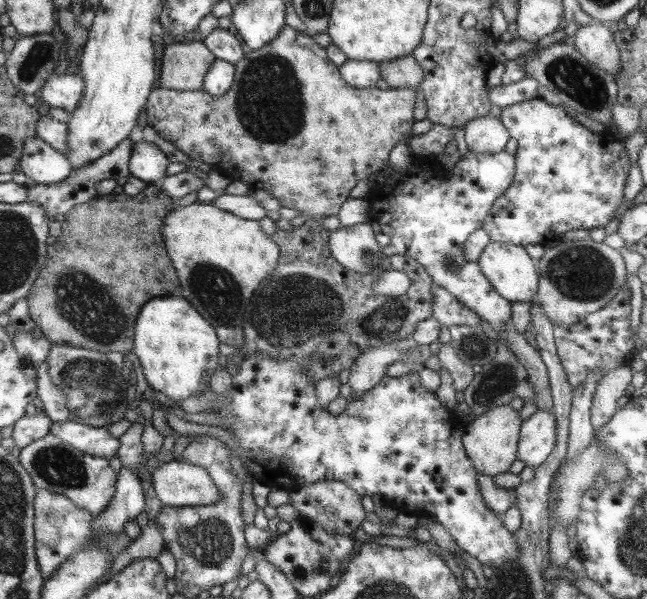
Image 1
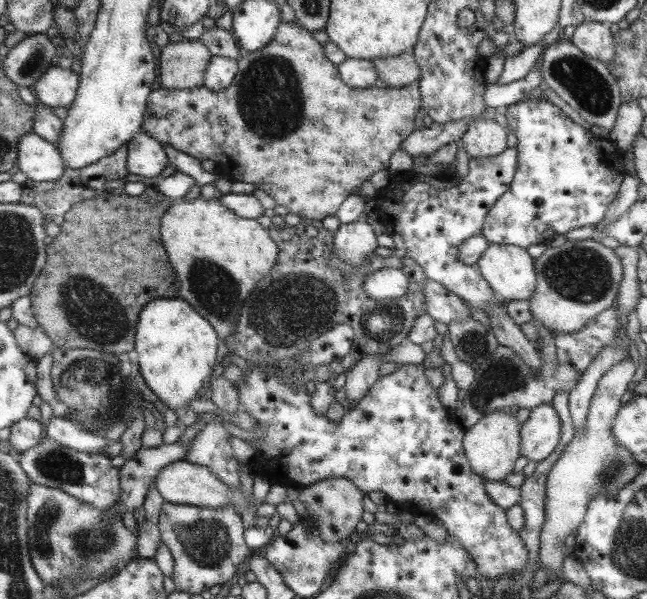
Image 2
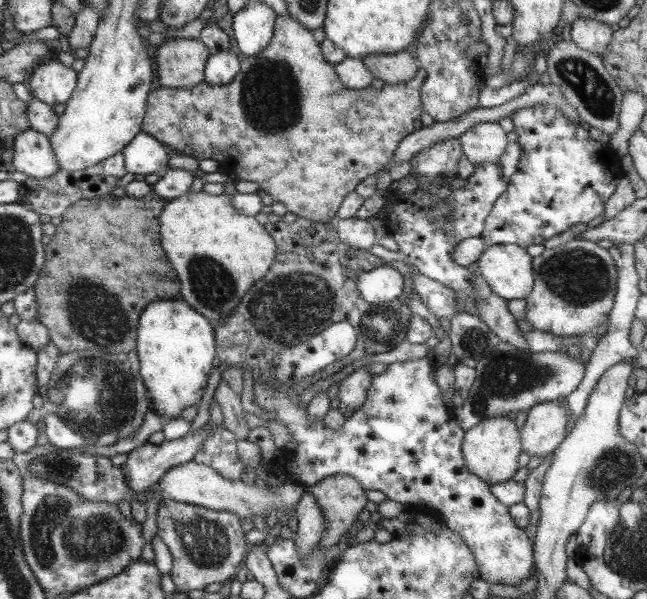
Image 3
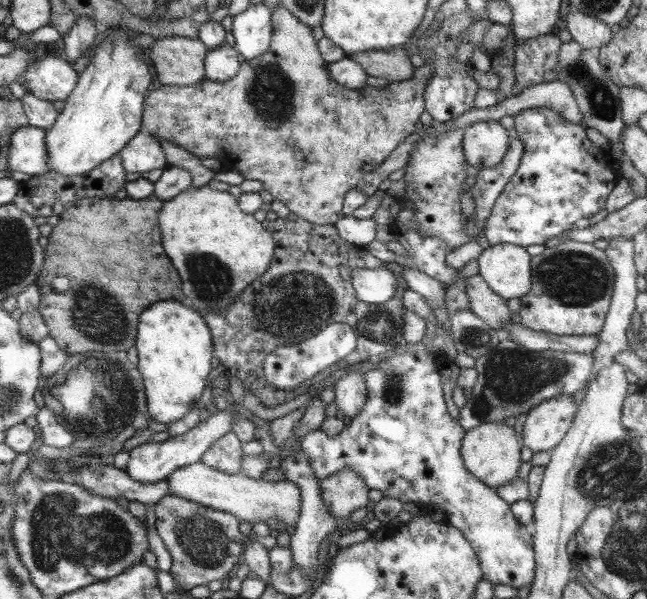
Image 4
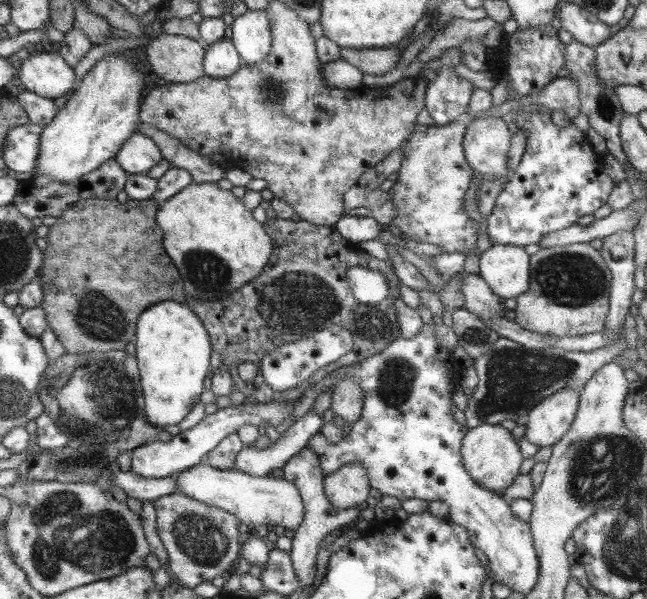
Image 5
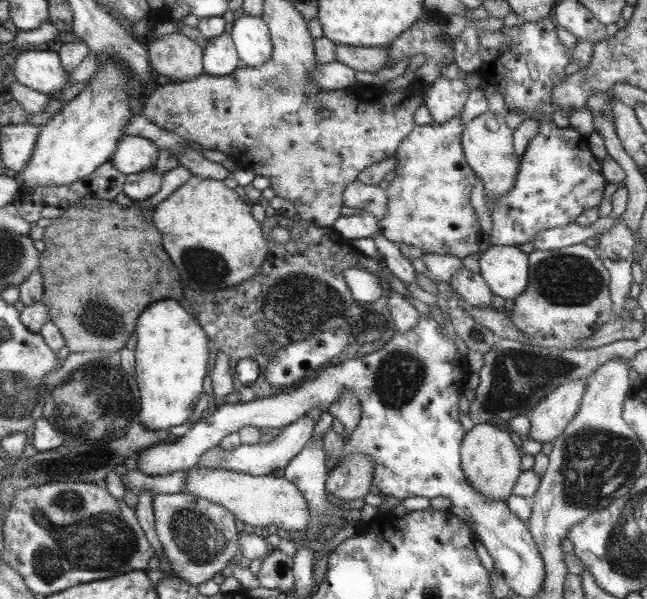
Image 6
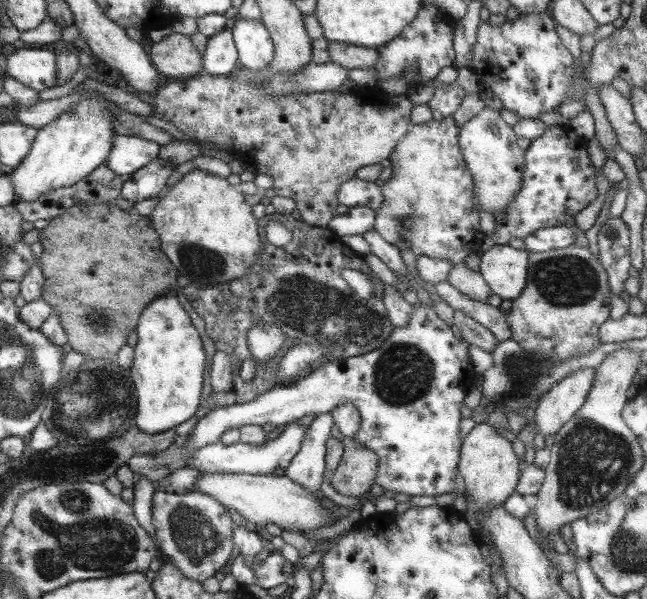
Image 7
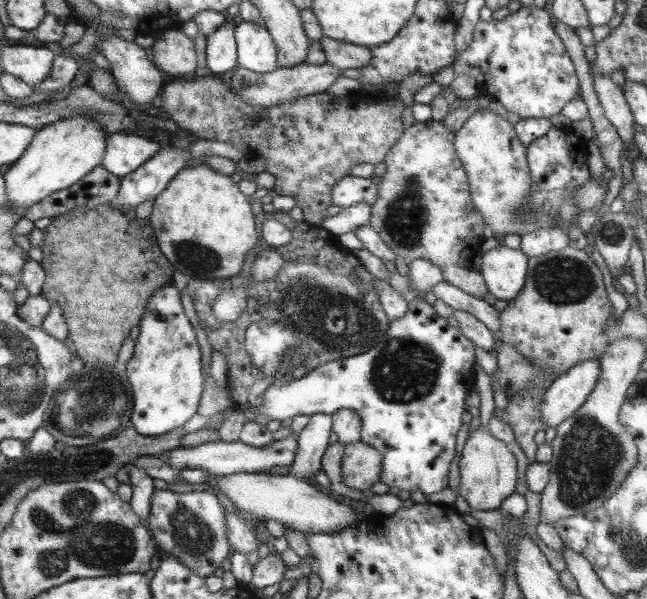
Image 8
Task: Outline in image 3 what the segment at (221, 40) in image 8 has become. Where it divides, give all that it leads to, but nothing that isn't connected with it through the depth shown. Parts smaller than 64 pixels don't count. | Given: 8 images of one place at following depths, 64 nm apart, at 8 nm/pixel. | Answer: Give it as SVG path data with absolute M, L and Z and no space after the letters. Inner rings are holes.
M219 51L208 56L207 62L204 64L204 80L203 82L210 85L229 84L235 78L240 70L243 60L237 59L237 55L231 51Z

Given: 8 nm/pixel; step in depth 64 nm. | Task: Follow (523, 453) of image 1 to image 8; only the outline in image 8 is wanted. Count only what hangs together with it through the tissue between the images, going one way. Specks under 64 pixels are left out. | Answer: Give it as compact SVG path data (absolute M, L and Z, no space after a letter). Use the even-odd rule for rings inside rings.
M591 359L574 364L557 377L551 387L543 393L540 402L543 430L548 426L556 428L575 414L586 402L588 395L596 389L599 377L600 363Z

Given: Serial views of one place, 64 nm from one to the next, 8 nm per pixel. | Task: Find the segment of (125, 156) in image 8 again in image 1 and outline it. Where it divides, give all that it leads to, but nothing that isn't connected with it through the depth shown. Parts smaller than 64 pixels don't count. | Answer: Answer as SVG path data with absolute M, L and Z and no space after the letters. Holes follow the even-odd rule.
M143 139L131 142L131 154L128 160L128 172L131 177L151 184L154 180L164 177L167 165L167 157L153 143Z

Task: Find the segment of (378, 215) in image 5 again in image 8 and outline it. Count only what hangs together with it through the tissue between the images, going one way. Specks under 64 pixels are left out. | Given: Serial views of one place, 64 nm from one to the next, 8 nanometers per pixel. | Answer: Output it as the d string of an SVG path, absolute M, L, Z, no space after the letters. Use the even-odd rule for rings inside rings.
M345 175L331 190L331 204L339 208L347 208L365 201L370 205L377 195L377 185L371 182L371 179Z

